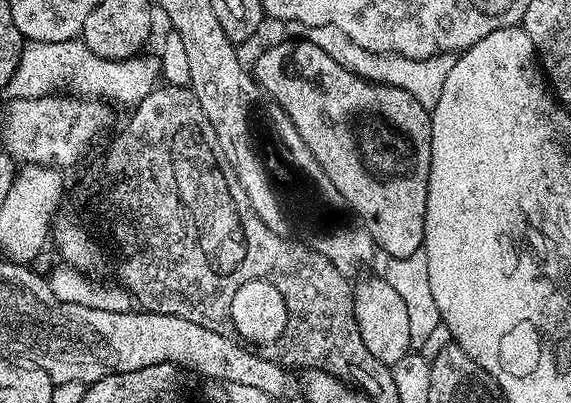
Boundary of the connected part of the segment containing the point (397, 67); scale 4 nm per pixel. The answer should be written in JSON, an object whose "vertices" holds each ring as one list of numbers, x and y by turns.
{"vertices":[[334,25,300,27,298,33,301,40,318,45,322,53,330,53,334,61,338,61,355,75,361,75,371,83,385,83,391,87,406,89,406,93,410,93,410,97,414,97,418,105,429,109,438,105,438,97,442,97,442,85,446,85,446,73,450,73,454,62,453,56,448,53,432,55,429,59,411,59,391,53,367,51,362,49,362,45,356,45,350,36]]}

